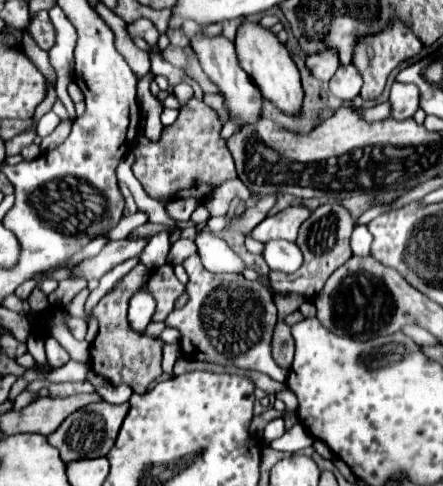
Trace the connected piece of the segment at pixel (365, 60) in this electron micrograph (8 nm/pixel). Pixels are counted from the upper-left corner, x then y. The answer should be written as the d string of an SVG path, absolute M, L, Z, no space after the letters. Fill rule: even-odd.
M392 22L392 26L388 30L384 30L382 34L376 34L376 36L368 36L368 38L362 38L356 46L356 52L354 52L354 60L352 64L358 68L362 80L364 80L364 86L362 86L362 100L376 100L384 86L386 86L386 80L390 76L390 72L394 68L398 68L402 62L414 58L416 54L420 54L422 50L422 42L406 28L402 26L400 22Z

